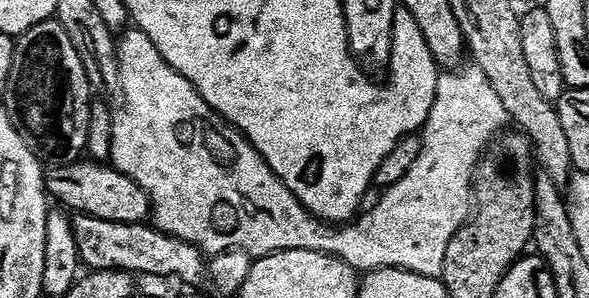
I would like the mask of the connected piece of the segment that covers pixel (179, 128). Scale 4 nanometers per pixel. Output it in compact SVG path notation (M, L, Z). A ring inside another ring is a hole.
M135 26L129 27L127 31L119 37L118 47L118 62L120 63L120 91L119 95L124 96L124 109L117 111L114 115L114 146L112 147L111 167L120 172L126 178L130 178L134 182L138 182L138 186L142 186L142 190L146 190L146 194L152 203L151 219L154 221L155 227L162 232L167 232L169 236L176 236L180 240L185 240L200 249L201 252L209 257L220 256L224 252L242 251L247 252L253 258L261 256L269 256L275 252L285 252L286 250L310 250L311 252L321 252L327 256L337 256L339 260L345 262L356 269L357 273L367 274L378 270L379 268L401 268L407 272L414 274L422 274L423 276L443 277L444 263L446 262L446 246L450 246L450 242L458 234L458 230L463 228L470 216L470 209L474 204L474 177L476 175L476 165L480 163L481 156L484 155L489 144L496 139L498 133L509 123L508 115L506 114L506 106L502 106L502 102L498 99L498 94L494 94L494 86L490 86L490 82L486 82L486 74L482 74L482 70L475 66L457 67L455 70L448 70L443 73L436 87L436 97L434 98L434 106L428 115L428 121L425 122L422 129L422 154L418 158L418 162L414 162L414 167L410 170L410 174L406 174L406 178L402 178L402 182L398 182L394 187L387 189L383 193L384 196L368 213L357 215L356 219L339 226L325 224L324 221L312 216L304 207L302 202L298 202L298 198L293 194L281 180L274 174L274 170L270 170L270 166L262 158L262 154L258 154L258 150L254 150L254 146L238 129L227 124L224 119L209 104L204 101L198 94L198 90L186 78L182 78L182 74L178 74L178 70L174 70L166 62L166 58L162 58L162 54L158 54L158 46L154 46L154 42L150 42L150 38L140 28Z

